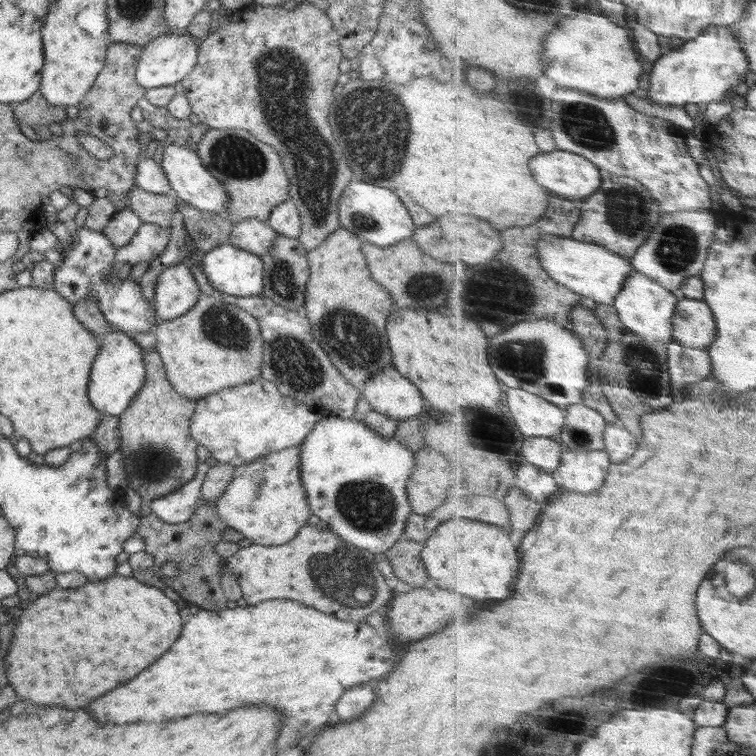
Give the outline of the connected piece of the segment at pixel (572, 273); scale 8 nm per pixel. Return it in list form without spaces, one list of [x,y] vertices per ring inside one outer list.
[[[554,235],[545,236],[541,241],[539,258],[546,272],[560,284],[598,303],[614,305],[628,277],[637,271],[632,260],[604,246]]]

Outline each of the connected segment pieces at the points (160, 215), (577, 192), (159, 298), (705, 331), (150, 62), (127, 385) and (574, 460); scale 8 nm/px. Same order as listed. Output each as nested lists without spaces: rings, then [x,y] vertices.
[[[139,186],[131,188],[125,198],[125,206],[134,211],[144,223],[152,223],[165,229],[173,226],[173,216],[178,212],[175,195],[152,194]]]
[[[558,149],[534,158],[532,170],[542,186],[579,202],[596,194],[605,181],[600,166],[569,150]]]
[[[184,260],[158,275],[152,301],[160,321],[166,321],[186,314],[201,294],[189,271],[189,261]]]
[[[685,297],[674,317],[674,340],[699,349],[708,349],[718,338],[718,323],[713,307],[705,300]]]
[[[171,33],[154,38],[141,49],[139,63],[135,72],[137,83],[145,89],[159,86],[172,86],[180,82],[194,68],[200,40],[189,34]]]
[[[118,330],[105,333],[101,346],[91,366],[87,397],[91,405],[102,415],[119,416],[130,406],[134,395],[142,388],[146,378],[143,350],[128,333]]]
[[[570,450],[563,455],[559,479],[567,491],[590,494],[600,490],[608,481],[612,468],[611,455],[604,450]]]

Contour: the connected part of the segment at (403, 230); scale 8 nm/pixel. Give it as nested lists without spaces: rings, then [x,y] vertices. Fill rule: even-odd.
[[[352,180],[346,186],[338,205],[339,221],[342,227],[369,244],[386,247],[393,246],[414,234],[414,222],[408,218],[408,210],[390,189],[375,184]]]

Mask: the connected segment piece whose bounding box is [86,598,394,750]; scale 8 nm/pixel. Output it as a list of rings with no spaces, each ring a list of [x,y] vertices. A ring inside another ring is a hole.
[[[276,598],[255,605],[226,608],[220,611],[198,609],[192,616],[186,613],[188,622],[182,626],[180,638],[172,648],[162,654],[154,664],[142,670],[130,682],[106,692],[88,704],[88,712],[100,722],[128,724],[128,722],[162,722],[178,716],[190,716],[196,712],[226,712],[244,704],[268,704],[282,710],[282,730],[276,748],[288,748],[302,738],[300,746],[310,744],[310,734],[320,732],[326,726],[330,714],[342,692],[348,688],[380,678],[394,666],[394,647],[391,635],[374,629],[366,619],[342,622],[304,604]]]

